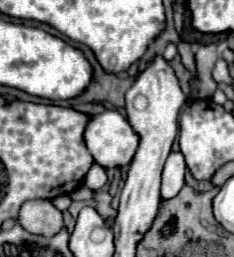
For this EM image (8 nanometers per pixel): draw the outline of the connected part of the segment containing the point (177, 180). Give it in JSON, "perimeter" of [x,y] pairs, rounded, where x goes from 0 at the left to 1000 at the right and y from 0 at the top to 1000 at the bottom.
{"perimeter":[[[726,591],[701,669],[692,669],[692,778],[744,770],[786,724],[786,669],[795,638],[769,591]]]}

